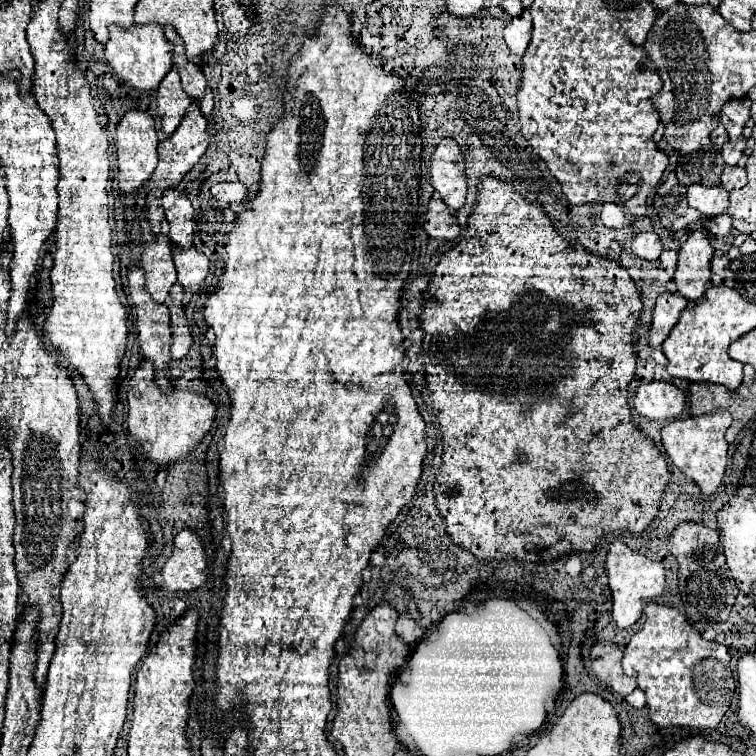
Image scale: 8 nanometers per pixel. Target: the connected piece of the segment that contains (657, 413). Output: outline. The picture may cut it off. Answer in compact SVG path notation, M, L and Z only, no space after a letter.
M647 382L637 388L635 410L651 420L673 420L685 408L685 394L669 382Z

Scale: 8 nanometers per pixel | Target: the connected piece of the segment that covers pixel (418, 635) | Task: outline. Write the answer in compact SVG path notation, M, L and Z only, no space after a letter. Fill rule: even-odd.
M401 614L397 620L397 634L403 638L405 644L415 644L423 638L423 628L409 614Z

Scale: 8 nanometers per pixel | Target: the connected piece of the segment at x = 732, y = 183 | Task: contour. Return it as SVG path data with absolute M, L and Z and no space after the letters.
M725 166L721 174L721 186L731 192L735 188L743 188L747 184L747 172L739 166Z

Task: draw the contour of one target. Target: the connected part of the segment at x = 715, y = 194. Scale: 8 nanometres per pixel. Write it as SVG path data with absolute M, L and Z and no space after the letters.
M693 184L687 190L687 200L689 200L689 206L697 208L701 214L709 218L725 214L725 210L729 208L729 194L721 186L707 188L701 184Z

